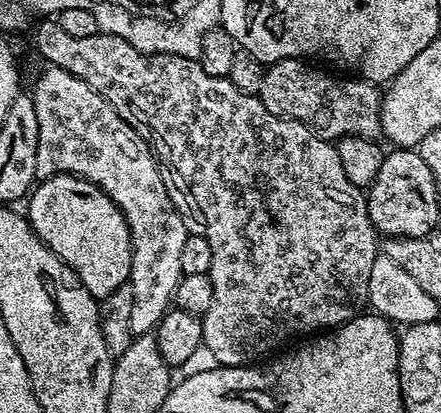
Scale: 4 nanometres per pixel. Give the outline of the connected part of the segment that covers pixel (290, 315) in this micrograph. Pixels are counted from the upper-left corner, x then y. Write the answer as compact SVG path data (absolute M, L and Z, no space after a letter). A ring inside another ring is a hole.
M51 17L44 18L38 26L40 27L35 31L35 47L39 50L41 58L48 59L46 61L48 64L72 71L77 77L81 77L85 85L101 93L101 97L105 97L105 101L109 101L109 105L117 109L122 119L126 119L132 125L138 125L146 132L151 149L155 153L155 162L158 163L159 172L165 181L165 189L177 213L181 213L190 234L200 235L209 241L212 249L212 267L209 274L213 285L213 299L208 311L201 318L203 320L203 345L209 347L218 366L245 367L254 364L278 352L280 350L278 347L286 339L291 339L294 335L307 337L312 333L323 333L328 329L340 327L368 306L369 273L373 270L373 261L377 254L377 232L371 224L364 188L353 185L353 181L345 177L345 168L341 166L341 157L332 140L321 138L317 132L310 131L307 126L298 123L295 119L284 119L282 115L269 113L269 109L265 109L265 105L257 95L241 93L241 89L234 87L230 79L209 77L209 73L205 73L199 59L139 52L129 41L102 33L93 37L73 37L70 33L65 33L65 29L61 29L58 21Z

